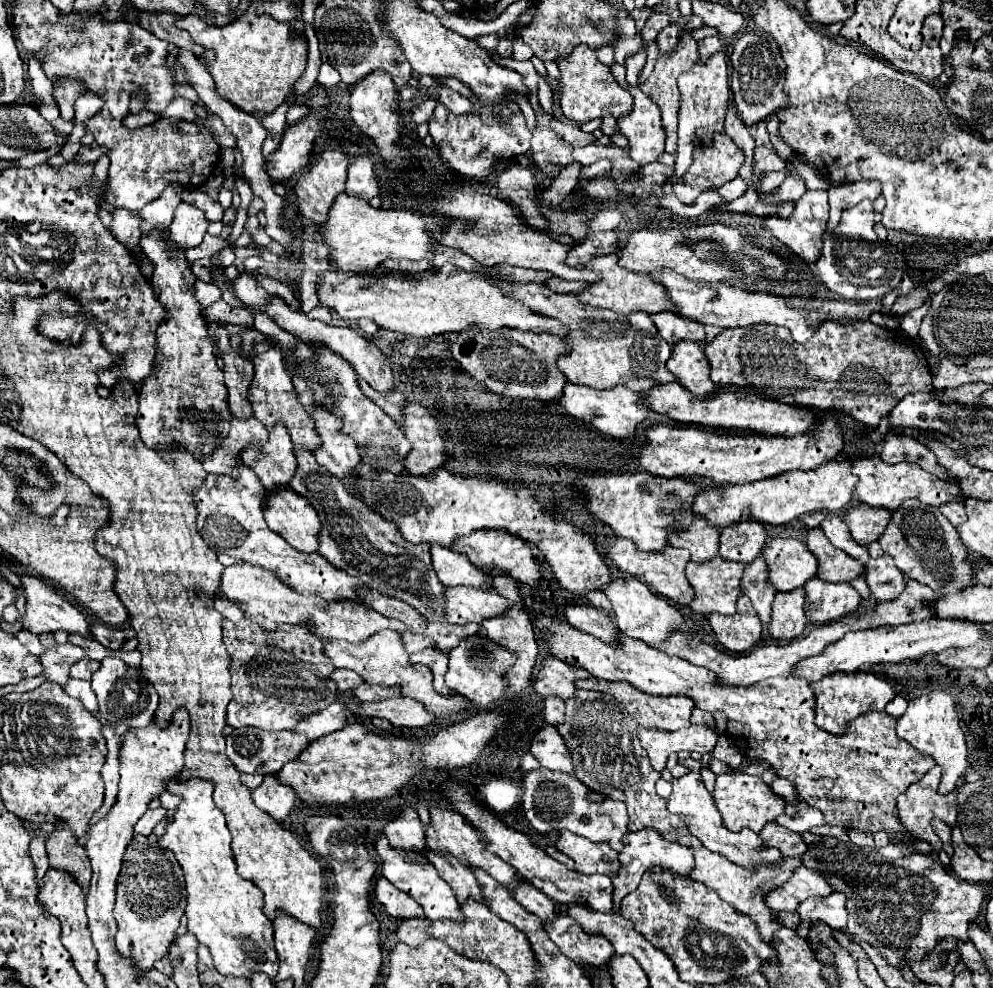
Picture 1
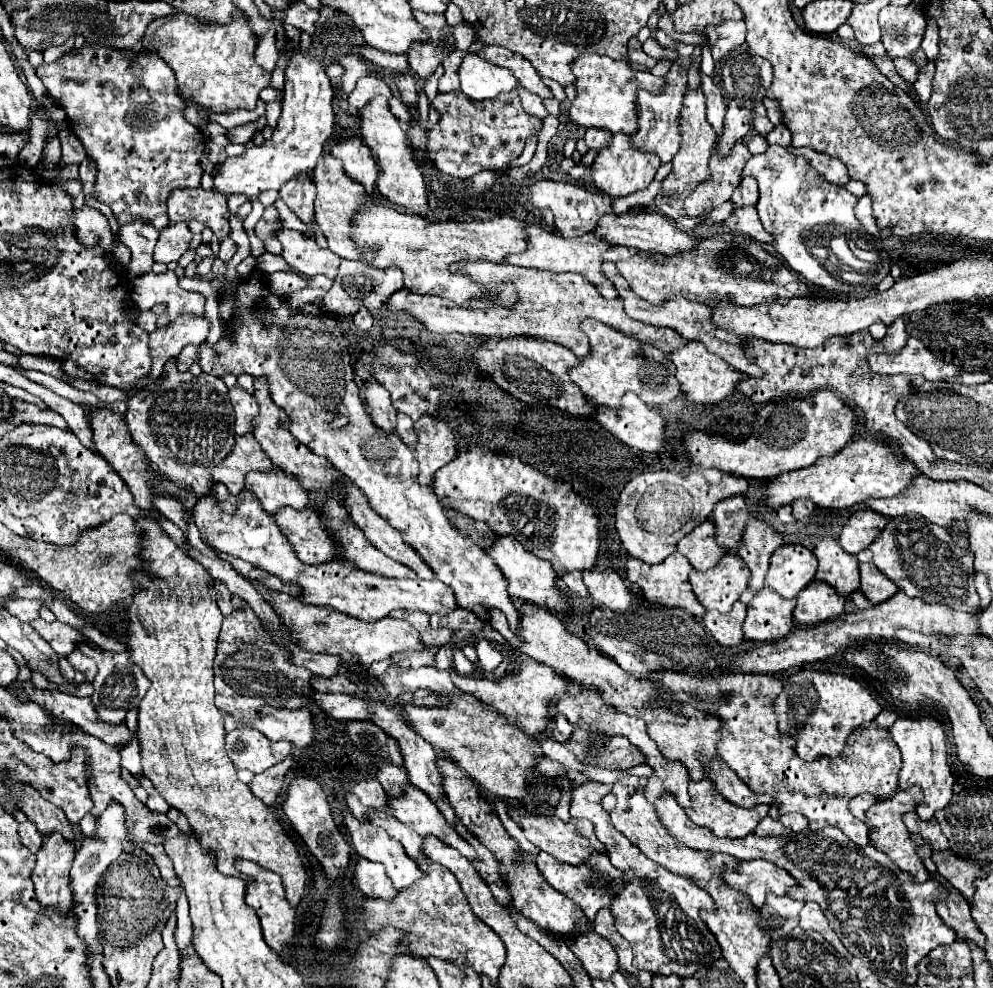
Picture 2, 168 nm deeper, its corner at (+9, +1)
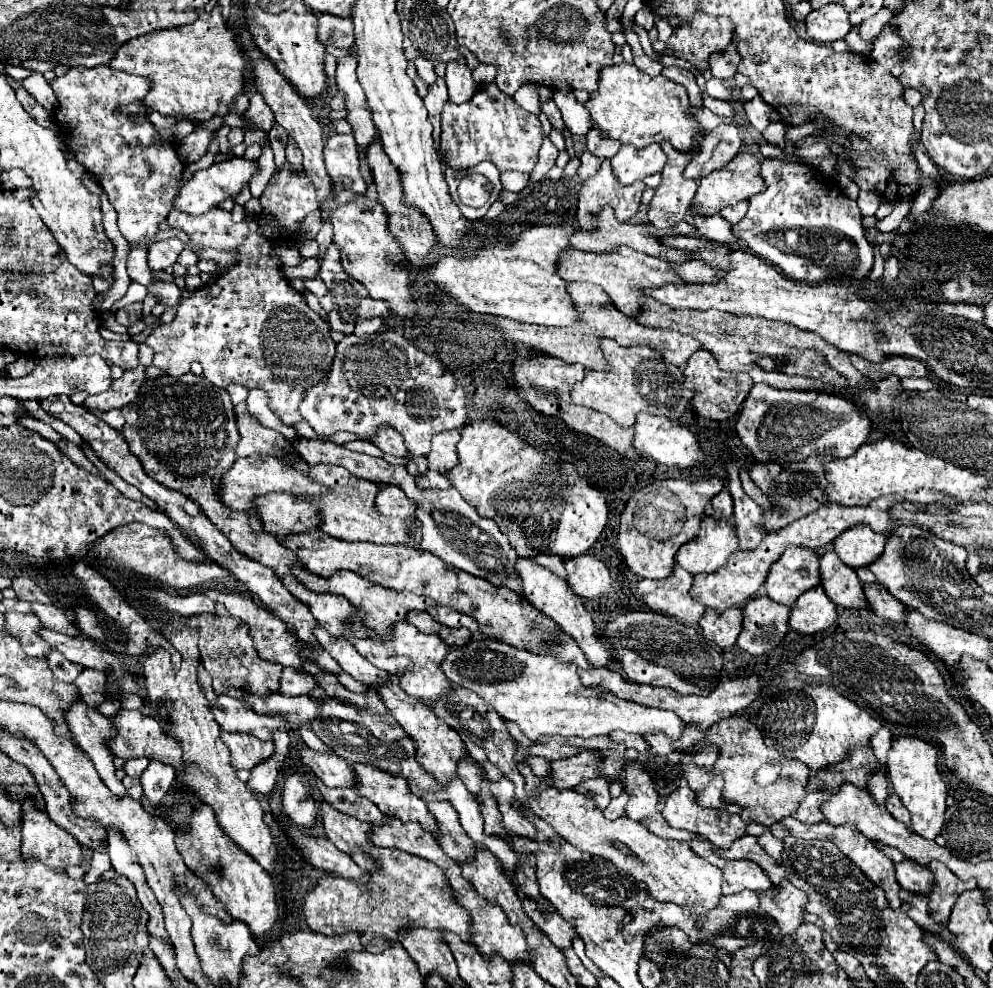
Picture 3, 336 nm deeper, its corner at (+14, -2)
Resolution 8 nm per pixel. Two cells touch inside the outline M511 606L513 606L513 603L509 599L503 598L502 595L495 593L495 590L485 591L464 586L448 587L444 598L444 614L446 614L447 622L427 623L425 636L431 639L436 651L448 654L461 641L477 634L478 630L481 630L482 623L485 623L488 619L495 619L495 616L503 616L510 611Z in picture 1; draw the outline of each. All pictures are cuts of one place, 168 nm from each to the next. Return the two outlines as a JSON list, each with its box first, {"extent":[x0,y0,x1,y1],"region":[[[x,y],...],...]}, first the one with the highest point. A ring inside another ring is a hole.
[{"extent":[444,587,513,626],"region":[[[448,587],[445,591],[444,614],[447,623],[482,626],[488,619],[503,616],[510,611],[513,603],[495,590],[485,591],[472,587]]]},{"extent":[425,623,481,654],"region":[[[427,623],[425,636],[431,639],[434,649],[440,653],[448,654],[454,646],[465,641],[471,635],[477,634],[481,626],[476,623],[467,625],[454,625],[451,623]]]}]

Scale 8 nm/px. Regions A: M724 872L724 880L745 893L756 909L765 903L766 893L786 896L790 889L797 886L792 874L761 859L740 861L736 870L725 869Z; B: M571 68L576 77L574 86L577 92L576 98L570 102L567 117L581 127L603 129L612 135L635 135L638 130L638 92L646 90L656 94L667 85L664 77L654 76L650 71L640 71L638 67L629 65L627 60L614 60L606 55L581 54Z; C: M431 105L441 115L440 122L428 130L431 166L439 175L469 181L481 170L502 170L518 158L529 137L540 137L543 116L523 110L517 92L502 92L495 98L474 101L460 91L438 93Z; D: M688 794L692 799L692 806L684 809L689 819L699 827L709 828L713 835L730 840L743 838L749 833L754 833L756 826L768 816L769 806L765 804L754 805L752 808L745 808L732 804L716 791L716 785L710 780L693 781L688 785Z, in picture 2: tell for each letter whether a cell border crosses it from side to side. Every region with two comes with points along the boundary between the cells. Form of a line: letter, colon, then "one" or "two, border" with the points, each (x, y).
A: one
B: one
C: one
D: one

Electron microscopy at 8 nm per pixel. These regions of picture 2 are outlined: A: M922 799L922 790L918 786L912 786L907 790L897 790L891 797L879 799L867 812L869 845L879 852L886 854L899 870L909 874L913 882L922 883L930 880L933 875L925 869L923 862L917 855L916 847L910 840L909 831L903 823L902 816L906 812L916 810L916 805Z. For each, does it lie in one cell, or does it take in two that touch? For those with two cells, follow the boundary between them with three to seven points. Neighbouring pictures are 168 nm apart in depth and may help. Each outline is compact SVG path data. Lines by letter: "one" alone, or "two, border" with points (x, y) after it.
A: one

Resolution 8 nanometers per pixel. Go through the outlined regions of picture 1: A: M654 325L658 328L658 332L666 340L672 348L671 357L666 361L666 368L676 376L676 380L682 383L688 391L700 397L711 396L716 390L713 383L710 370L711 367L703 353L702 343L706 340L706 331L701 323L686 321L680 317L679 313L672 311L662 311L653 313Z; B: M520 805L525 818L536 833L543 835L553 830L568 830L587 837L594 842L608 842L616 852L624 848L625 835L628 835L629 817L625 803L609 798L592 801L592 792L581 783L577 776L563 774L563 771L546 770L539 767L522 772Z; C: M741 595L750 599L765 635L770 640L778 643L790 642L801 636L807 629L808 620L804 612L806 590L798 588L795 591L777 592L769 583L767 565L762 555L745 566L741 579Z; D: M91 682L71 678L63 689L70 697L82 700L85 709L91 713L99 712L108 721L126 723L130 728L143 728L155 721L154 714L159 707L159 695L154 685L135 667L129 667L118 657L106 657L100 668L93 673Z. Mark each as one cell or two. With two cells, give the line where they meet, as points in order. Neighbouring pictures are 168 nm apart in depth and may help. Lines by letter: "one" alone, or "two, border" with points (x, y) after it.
A: two, border (701, 343), (682, 339), (671, 346)
B: one
C: two, border (777, 592), (771, 603), (769, 623), (765, 632)
D: two, border (91, 682), (90, 686), (96, 697), (99, 709)

